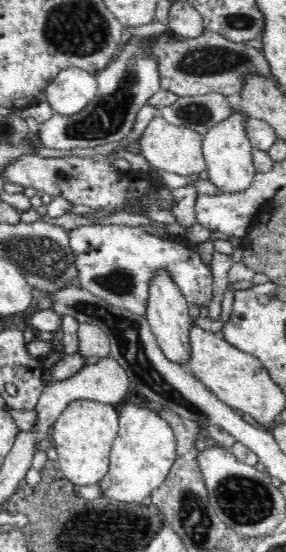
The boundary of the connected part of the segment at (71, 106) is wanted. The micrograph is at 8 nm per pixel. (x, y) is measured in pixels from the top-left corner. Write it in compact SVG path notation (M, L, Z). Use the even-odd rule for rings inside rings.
M63 66L45 87L51 109L63 114L79 113L98 91L96 76L80 66Z

